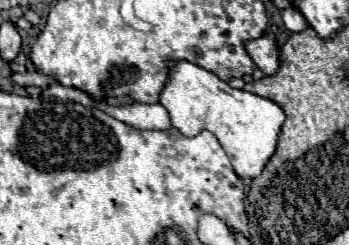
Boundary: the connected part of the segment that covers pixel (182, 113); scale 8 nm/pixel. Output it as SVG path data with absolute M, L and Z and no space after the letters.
M175 61L169 67L159 103L169 111L171 125L185 137L195 137L201 131L213 133L219 139L223 151L229 155L237 175L247 179L257 177L269 157L275 153L277 135L285 121L285 113L273 101L233 89L211 71L205 71L203 67L197 67L189 61Z

